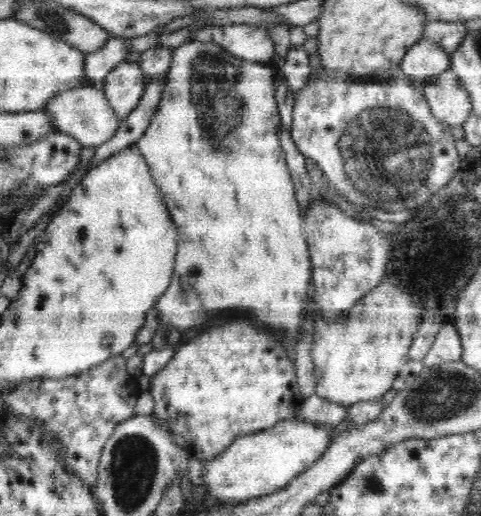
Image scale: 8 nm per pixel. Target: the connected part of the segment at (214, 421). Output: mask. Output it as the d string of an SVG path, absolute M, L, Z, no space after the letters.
M236 321L236 323L222 325L222 327L212 327L210 330L206 329L201 335L198 335L198 337L178 347L178 351L174 353L172 359L158 373L155 373L154 377L151 377L149 392L155 402L153 413L156 415L157 421L159 421L159 425L167 427L167 429L174 434L176 444L190 451L189 455L191 458L196 457L203 464L213 461L216 456L222 454L226 449L229 449L229 446L233 445L233 442L237 440L238 437L266 431L266 429L272 429L274 425L278 425L282 423L282 421L296 419L296 416L299 415L300 407L305 400L298 386L295 362L290 360L284 346L282 346L278 340L275 340L274 336L270 335L270 332L258 331L258 329L256 329L252 323L248 323L248 321Z

